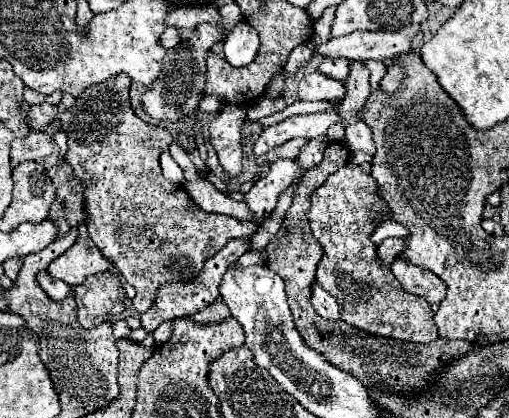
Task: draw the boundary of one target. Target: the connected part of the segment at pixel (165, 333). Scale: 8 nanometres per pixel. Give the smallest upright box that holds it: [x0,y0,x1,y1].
[153,321,173,345]

